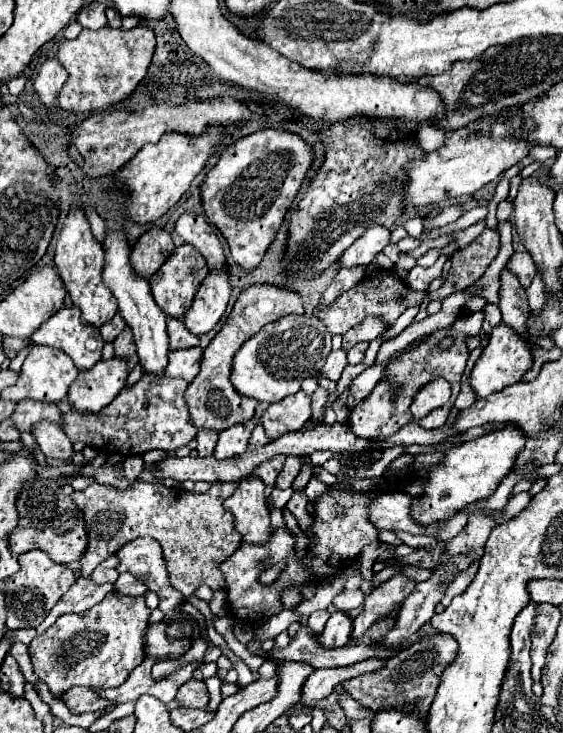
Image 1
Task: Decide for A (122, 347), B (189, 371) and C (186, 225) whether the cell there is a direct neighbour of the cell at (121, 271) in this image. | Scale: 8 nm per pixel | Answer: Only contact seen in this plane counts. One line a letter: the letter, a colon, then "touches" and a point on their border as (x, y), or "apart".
A: touches (134, 343)
B: touches (167, 363)
C: apart

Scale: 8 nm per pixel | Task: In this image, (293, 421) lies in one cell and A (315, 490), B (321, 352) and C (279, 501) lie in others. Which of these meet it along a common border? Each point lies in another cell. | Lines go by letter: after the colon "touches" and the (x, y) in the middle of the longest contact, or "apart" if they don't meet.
A: apart
B: touches (285, 396)
C: apart

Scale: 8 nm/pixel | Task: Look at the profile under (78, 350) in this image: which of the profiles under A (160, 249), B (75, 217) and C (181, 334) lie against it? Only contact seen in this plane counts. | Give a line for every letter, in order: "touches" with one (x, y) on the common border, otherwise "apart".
A: apart
B: touches (82, 320)
C: apart

